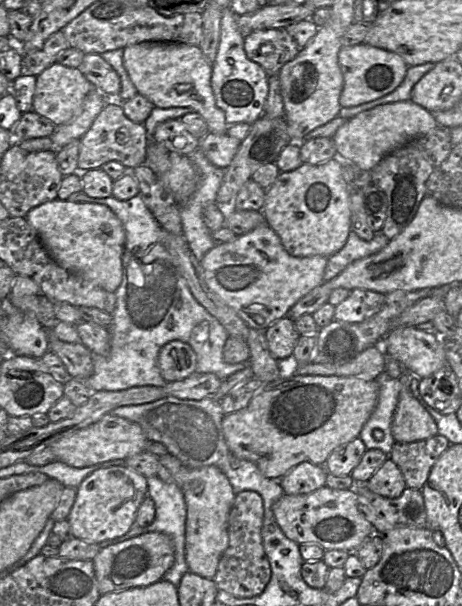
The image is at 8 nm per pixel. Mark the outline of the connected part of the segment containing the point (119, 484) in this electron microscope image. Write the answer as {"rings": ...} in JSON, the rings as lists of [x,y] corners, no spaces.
{"rings":[[[127,466],[94,471],[76,489],[76,499],[67,518],[74,537],[99,544],[123,536],[134,525],[137,511],[147,493],[147,478]]]}

